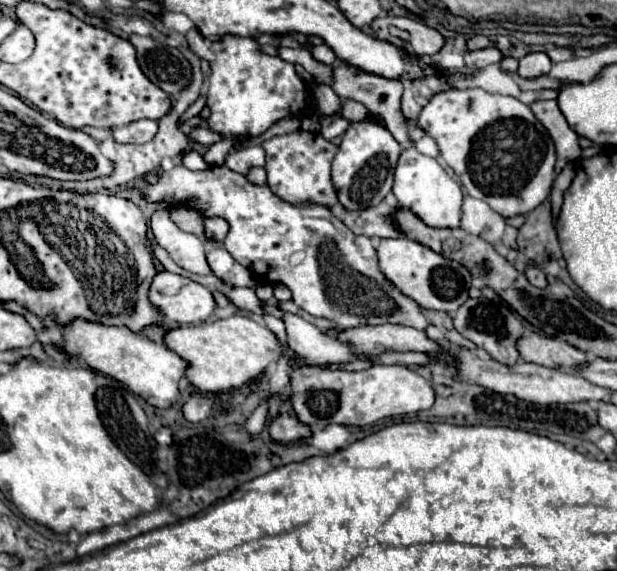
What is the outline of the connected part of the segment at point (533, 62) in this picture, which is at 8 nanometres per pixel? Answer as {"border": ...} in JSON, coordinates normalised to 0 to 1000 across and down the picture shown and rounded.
{"border":[[[856,93],[853,100],[843,103],[840,131],[853,138],[865,138],[865,135],[885,131],[891,121],[895,121],[895,107],[885,93]]]}

